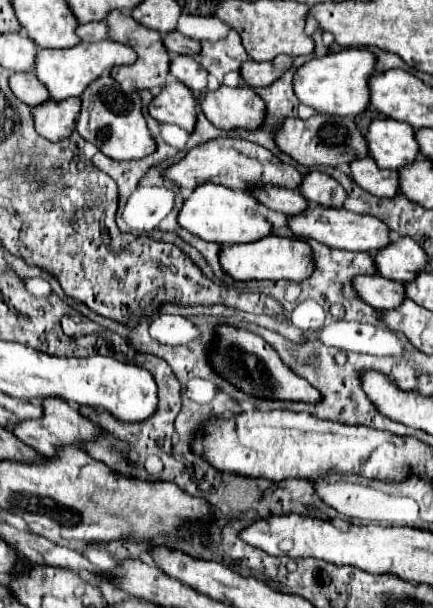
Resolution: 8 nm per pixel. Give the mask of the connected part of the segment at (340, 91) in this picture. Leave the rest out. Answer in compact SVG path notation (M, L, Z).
M343 49L321 59L311 59L295 73L295 95L303 105L313 107L319 113L343 117L361 115L369 107L369 79L375 73L375 63L375 55L367 49Z

